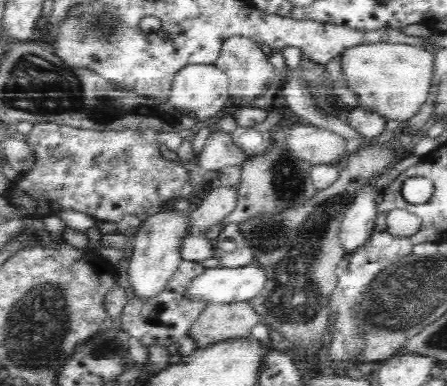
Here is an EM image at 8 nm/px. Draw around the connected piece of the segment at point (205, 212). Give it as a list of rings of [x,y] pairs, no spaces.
[[[220,186],[215,189],[207,189],[203,192],[190,211],[191,233],[206,234],[207,231],[216,226],[237,205],[237,191],[232,187]]]

